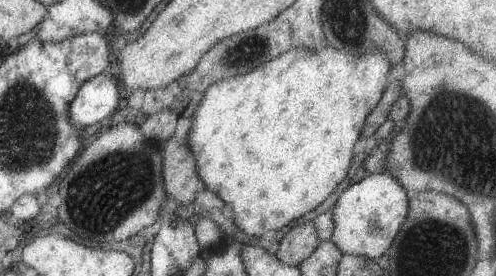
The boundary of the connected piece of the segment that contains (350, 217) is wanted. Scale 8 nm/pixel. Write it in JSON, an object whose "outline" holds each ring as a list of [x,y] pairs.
{"outline":[[[385,171],[370,173],[348,185],[331,209],[333,229],[329,241],[342,254],[360,255],[376,260],[387,252],[392,239],[407,215],[410,194]]]}

